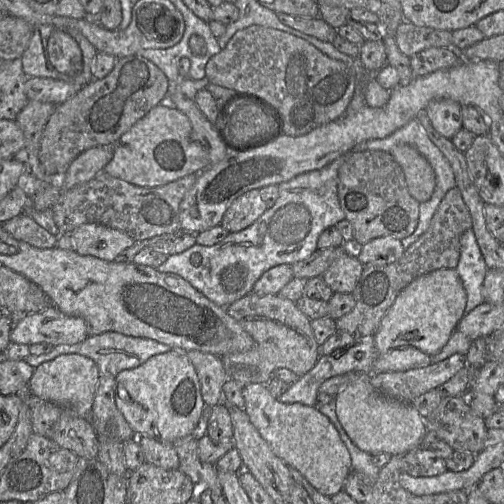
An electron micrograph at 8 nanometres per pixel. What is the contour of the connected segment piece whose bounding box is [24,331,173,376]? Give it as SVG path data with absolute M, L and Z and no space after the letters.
M104 332L88 336L85 340L73 345L57 345L50 352L40 355L28 355L24 361L36 368L46 361L53 360L63 354L79 354L92 359L99 370L99 376L114 375L127 369L132 369L143 364L150 357L173 350L166 344L159 343L149 338L127 336L118 332Z

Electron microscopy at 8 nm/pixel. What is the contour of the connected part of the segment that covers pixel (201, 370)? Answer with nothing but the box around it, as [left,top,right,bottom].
[185,350,227,408]

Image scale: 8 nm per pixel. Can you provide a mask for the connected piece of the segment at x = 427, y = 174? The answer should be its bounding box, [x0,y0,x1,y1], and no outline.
[389,145,436,203]

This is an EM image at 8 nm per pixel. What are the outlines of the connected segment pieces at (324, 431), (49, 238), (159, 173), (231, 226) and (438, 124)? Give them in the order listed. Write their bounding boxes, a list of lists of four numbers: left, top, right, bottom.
[[242,384,352,497],[2,213,57,249],[103,104,210,187],[220,189,267,233],[426,99,462,139]]

